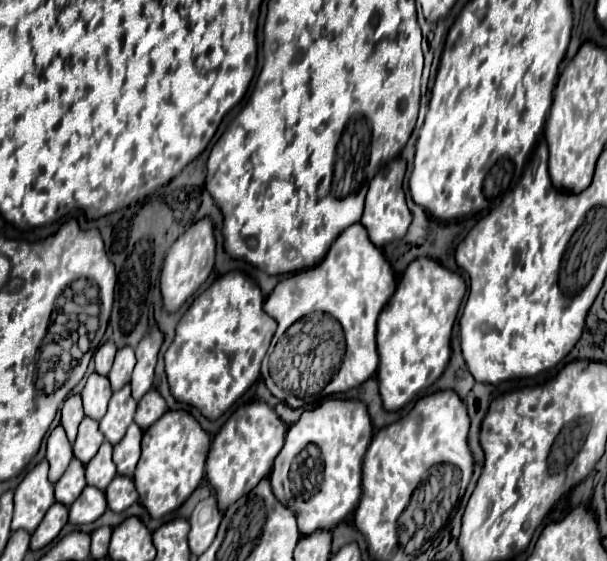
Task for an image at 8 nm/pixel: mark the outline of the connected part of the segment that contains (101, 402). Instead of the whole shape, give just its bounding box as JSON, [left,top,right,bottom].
[82,373,112,421]

